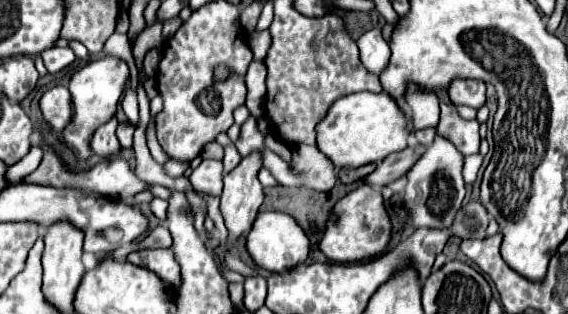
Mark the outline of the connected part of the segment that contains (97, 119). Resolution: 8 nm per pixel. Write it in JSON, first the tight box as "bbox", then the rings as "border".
{"bbox":[59,55,129,161],"border":[[[105,55],[97,61],[91,61],[73,73],[71,83],[69,83],[73,117],[71,117],[71,123],[59,133],[59,141],[65,143],[79,161],[87,161],[91,157],[91,149],[89,149],[91,135],[97,131],[97,127],[101,127],[103,123],[107,123],[107,119],[111,119],[115,115],[117,101],[121,99],[121,95],[125,91],[127,77],[129,77],[127,63],[117,57],[109,57],[109,55]]]}

